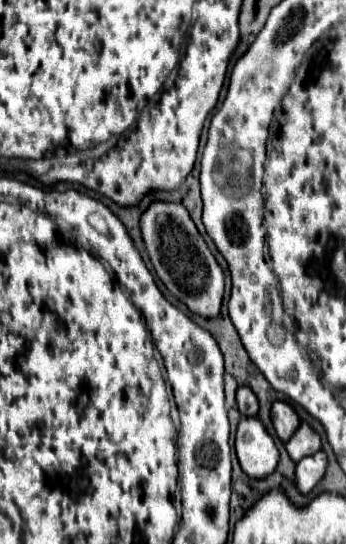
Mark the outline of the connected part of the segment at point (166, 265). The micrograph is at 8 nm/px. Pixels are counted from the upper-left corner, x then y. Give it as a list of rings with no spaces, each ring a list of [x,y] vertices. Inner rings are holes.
[[[153,203],[141,217],[141,233],[151,263],[167,291],[185,303],[191,313],[207,319],[217,317],[223,301],[225,275],[185,207],[177,203]]]

